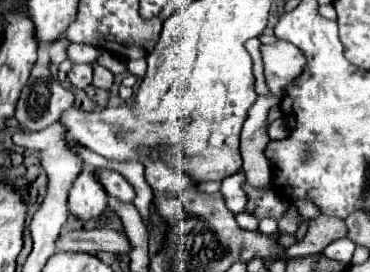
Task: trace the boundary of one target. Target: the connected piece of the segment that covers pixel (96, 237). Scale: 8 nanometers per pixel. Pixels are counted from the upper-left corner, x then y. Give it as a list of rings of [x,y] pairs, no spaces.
[[[96,228],[96,230],[78,230],[68,232],[66,236],[58,238],[56,246],[60,250],[72,250],[72,252],[112,252],[112,254],[130,254],[132,244],[124,232],[108,230],[108,228]]]

